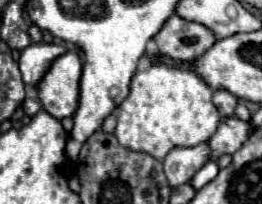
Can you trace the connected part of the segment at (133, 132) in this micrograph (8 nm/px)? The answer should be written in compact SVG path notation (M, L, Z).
M146 56L139 61L136 73L130 81L130 93L118 105L116 113L118 113L118 125L114 135L118 137L118 141L128 149L152 153L152 157L158 159L164 159L172 147L194 147L198 143L208 141L220 123L218 109L212 103L212 89L196 73L180 67L170 67L164 63L152 65Z

